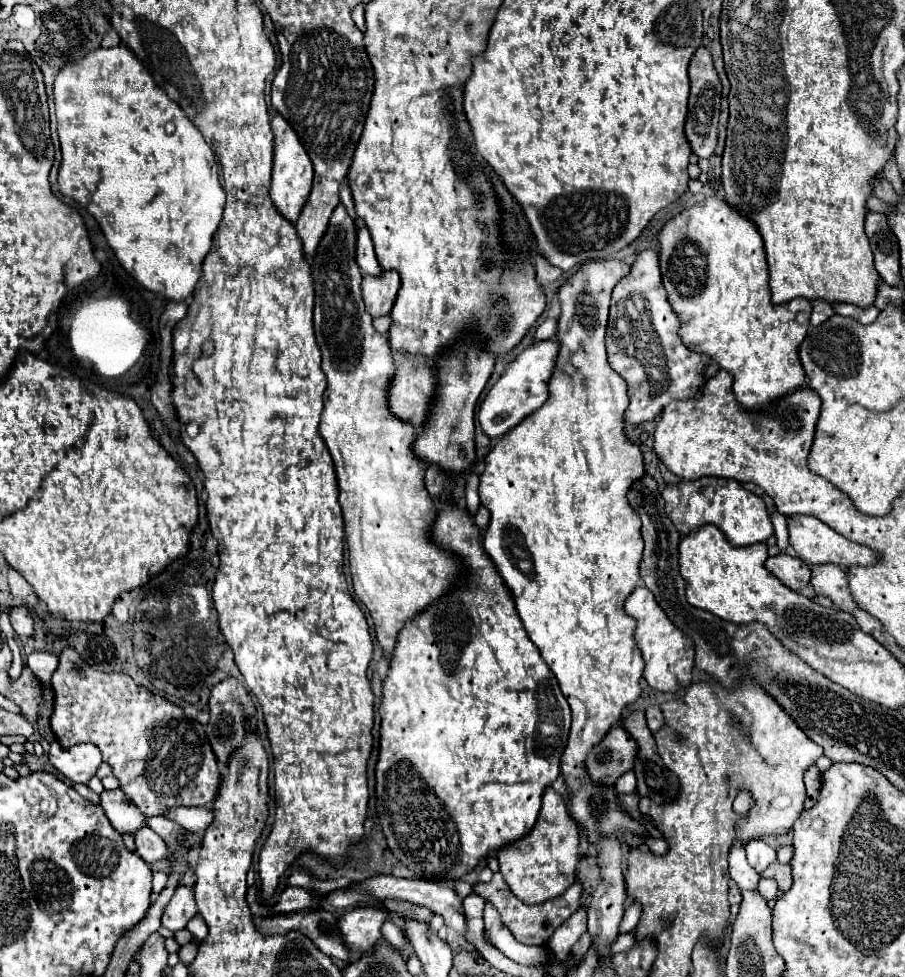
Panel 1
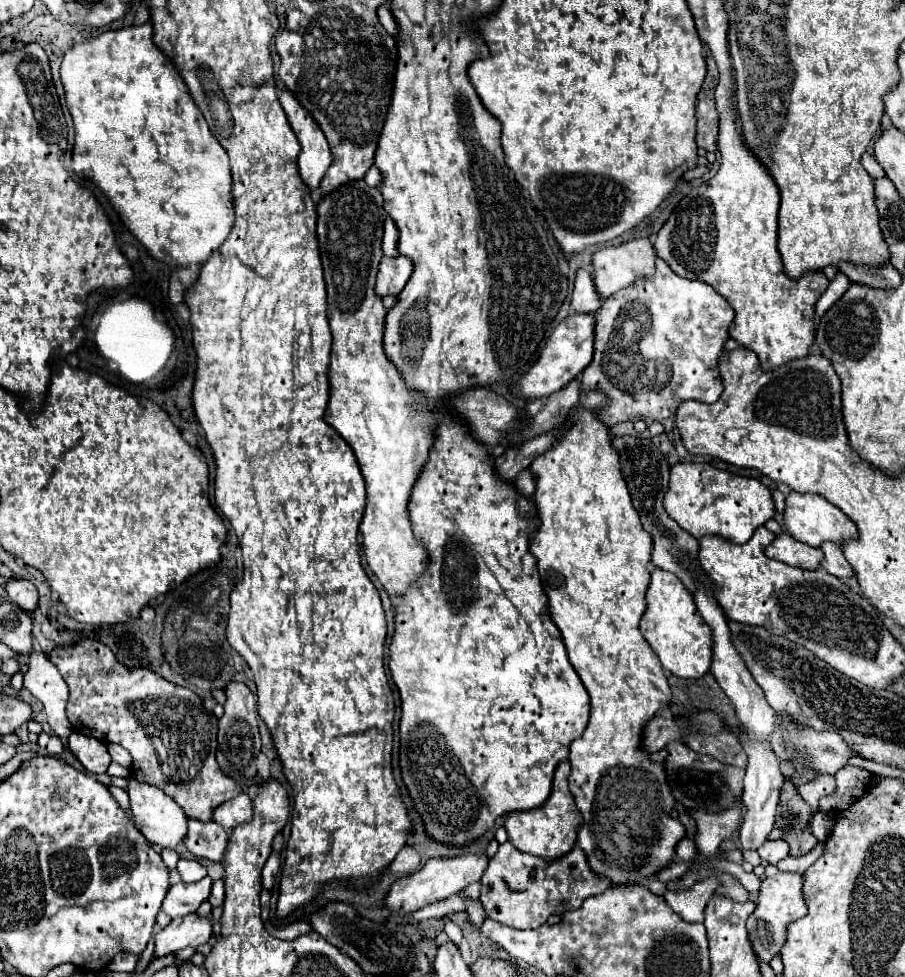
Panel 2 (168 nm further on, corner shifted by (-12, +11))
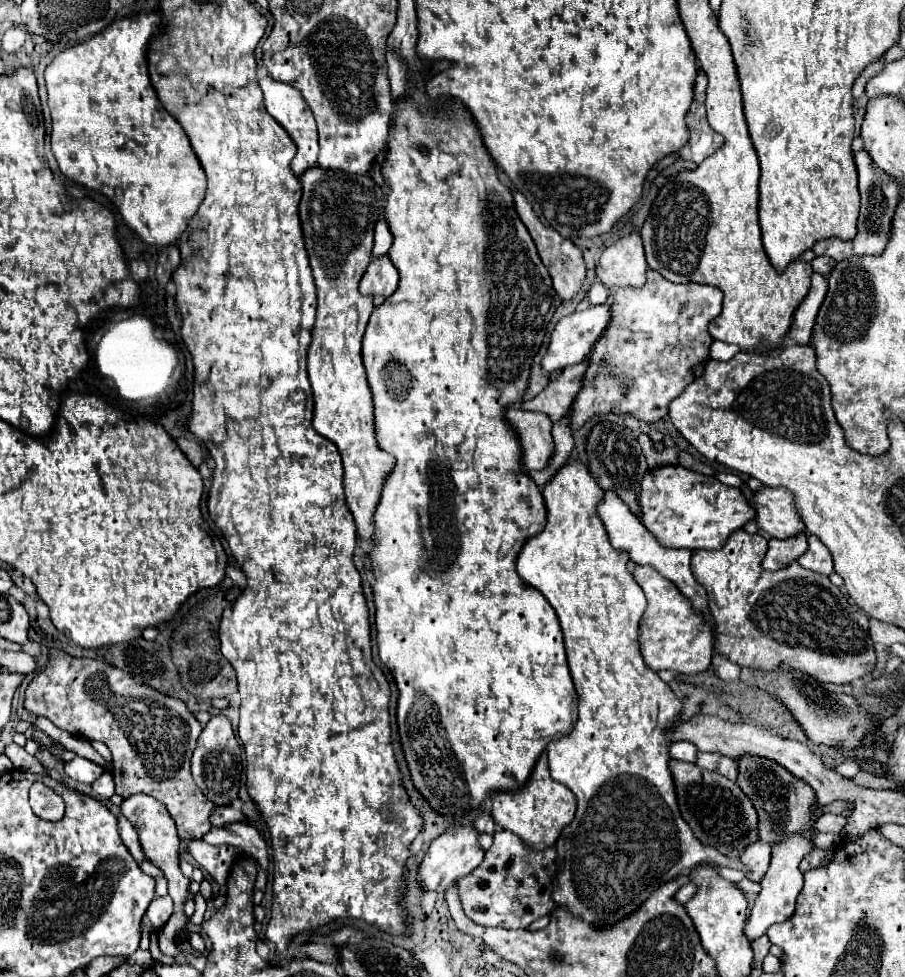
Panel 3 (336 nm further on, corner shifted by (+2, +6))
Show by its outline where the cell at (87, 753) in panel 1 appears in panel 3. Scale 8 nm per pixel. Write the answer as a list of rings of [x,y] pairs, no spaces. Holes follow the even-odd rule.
[[[74,757],[72,761],[66,761],[64,763],[64,771],[70,779],[78,781],[78,783],[84,783],[84,785],[92,785],[100,775],[106,773],[104,767],[84,759],[84,757]]]

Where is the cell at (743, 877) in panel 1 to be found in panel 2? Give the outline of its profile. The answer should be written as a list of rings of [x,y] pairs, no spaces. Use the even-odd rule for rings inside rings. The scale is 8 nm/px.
[[[706,584],[704,588],[700,588],[696,592],[694,600],[696,600],[700,616],[706,620],[706,624],[712,628],[712,634],[714,634],[714,658],[712,658],[710,672],[714,674],[720,688],[728,694],[728,698],[732,700],[732,704],[736,708],[738,730],[740,730],[738,740],[748,756],[748,766],[746,766],[746,776],[744,776],[744,792],[742,792],[746,816],[744,816],[744,824],[742,824],[738,842],[740,842],[742,850],[756,850],[766,842],[766,838],[774,826],[774,814],[776,814],[780,790],[784,784],[780,760],[778,760],[778,756],[772,748],[772,742],[770,742],[770,734],[774,732],[774,724],[776,724],[776,712],[772,710],[772,706],[768,706],[760,686],[748,674],[748,668],[744,666],[742,658],[734,650],[734,646],[730,642],[730,630],[728,630],[724,612],[718,606],[718,602],[714,600],[710,586]]]

